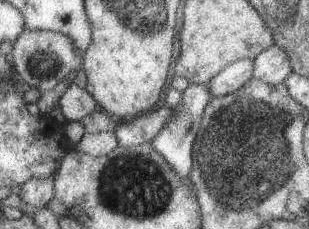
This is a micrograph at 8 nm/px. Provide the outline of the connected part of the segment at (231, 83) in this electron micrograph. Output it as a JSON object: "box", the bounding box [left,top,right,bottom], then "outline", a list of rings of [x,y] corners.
{"box":[208,59,254,97],"outline":[[[246,59],[227,66],[208,83],[212,97],[226,96],[245,86],[254,77],[254,65],[254,60]]]}

